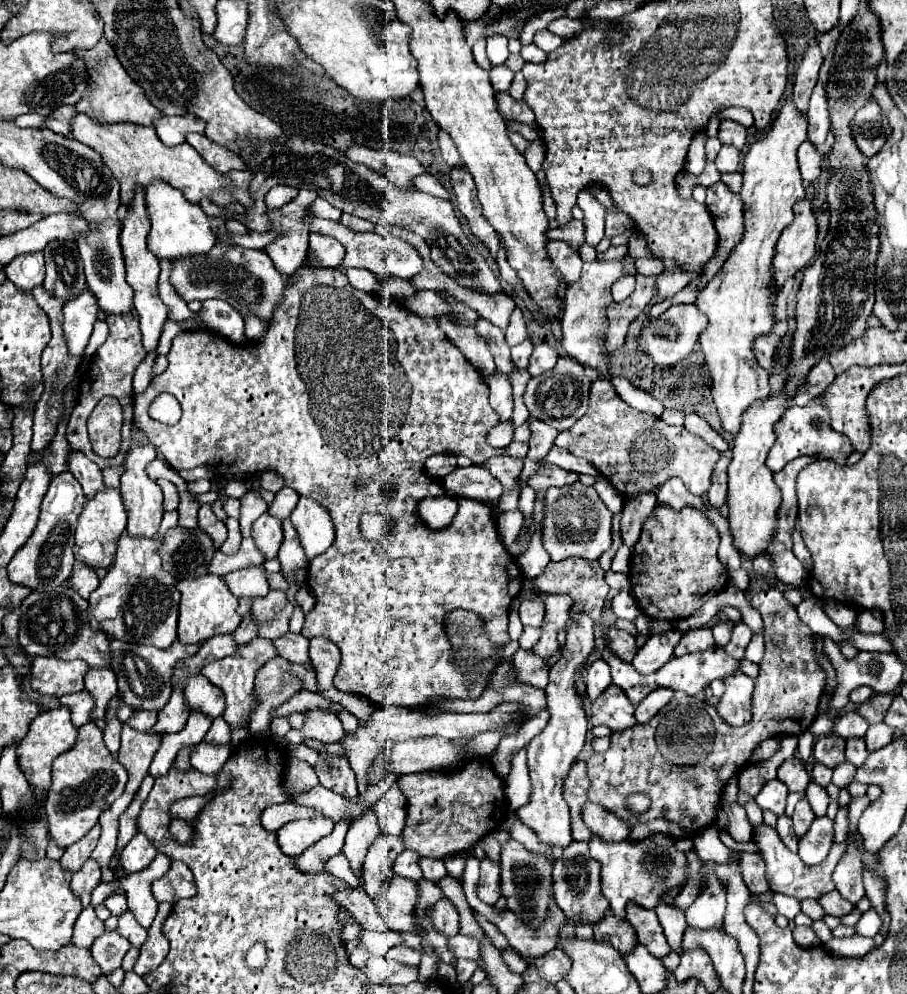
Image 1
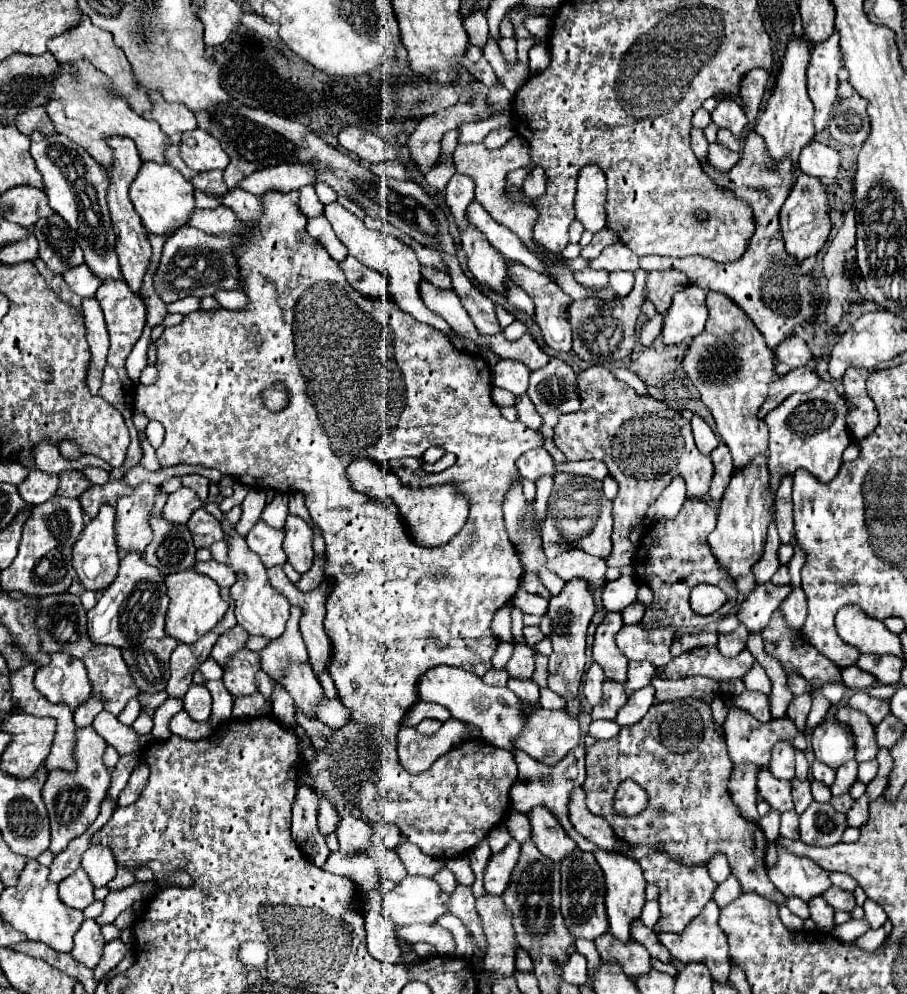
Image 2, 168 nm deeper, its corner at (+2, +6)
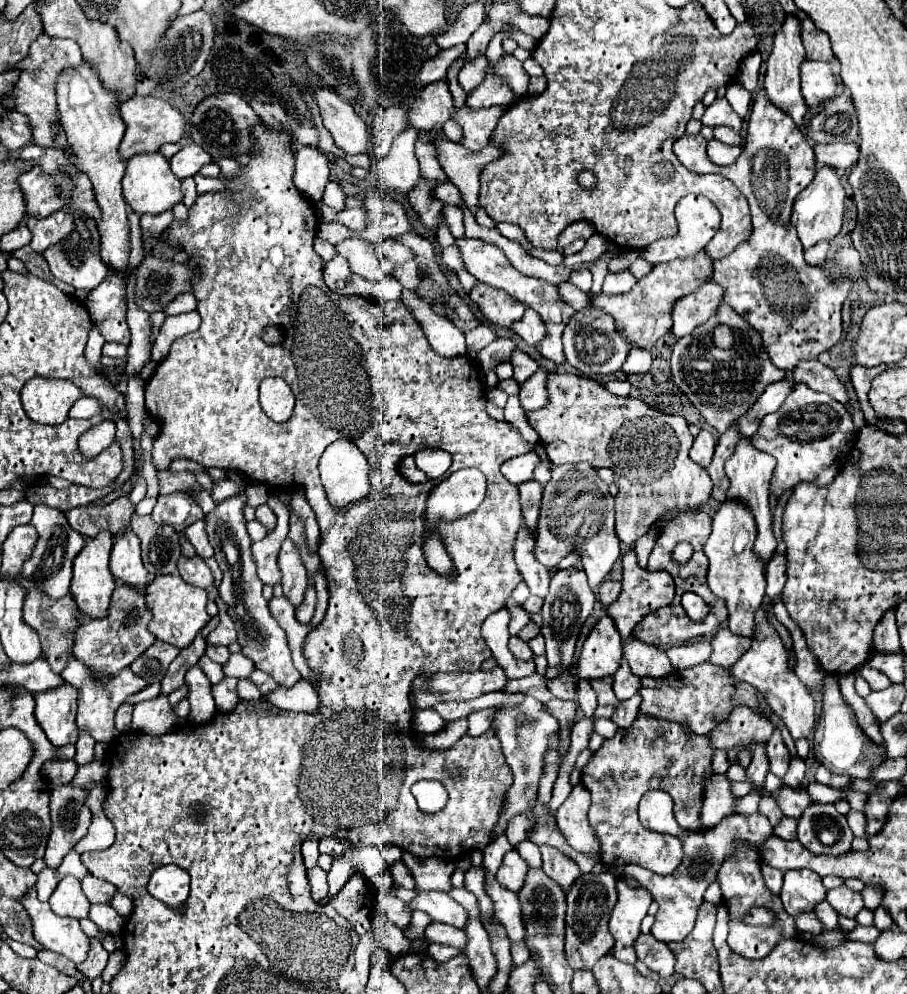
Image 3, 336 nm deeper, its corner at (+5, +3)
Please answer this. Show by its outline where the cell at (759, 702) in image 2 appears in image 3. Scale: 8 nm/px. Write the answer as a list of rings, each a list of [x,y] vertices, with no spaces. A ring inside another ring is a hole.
[[[737,706],[729,720],[719,724],[711,734],[711,746],[713,750],[733,750],[747,744],[765,744],[773,734],[773,724],[755,712],[751,712],[747,706]]]

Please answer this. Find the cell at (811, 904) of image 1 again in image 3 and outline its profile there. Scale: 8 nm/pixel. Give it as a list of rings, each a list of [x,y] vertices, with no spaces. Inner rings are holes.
[[[827,900],[815,906],[815,914],[817,914],[817,918],[825,924],[827,930],[831,930],[831,928],[837,926],[837,918],[839,918],[839,914],[831,908],[831,904],[829,904]]]

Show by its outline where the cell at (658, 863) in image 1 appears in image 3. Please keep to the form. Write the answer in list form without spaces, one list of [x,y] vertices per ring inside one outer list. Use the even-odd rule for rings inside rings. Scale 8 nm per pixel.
[[[623,880],[617,882],[617,892],[619,900],[609,920],[609,930],[615,938],[613,956],[625,964],[635,964],[637,956],[633,944],[641,934],[641,920],[645,918],[653,898],[649,896],[647,890],[629,888]]]

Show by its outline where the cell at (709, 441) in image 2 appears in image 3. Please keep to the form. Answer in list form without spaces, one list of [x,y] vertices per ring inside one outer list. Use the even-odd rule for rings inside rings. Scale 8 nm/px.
[[[701,430],[699,436],[697,436],[695,442],[693,442],[693,448],[691,448],[689,456],[691,456],[691,460],[697,462],[699,466],[707,468],[707,466],[711,464],[713,450],[715,450],[715,438],[711,436],[709,430]]]

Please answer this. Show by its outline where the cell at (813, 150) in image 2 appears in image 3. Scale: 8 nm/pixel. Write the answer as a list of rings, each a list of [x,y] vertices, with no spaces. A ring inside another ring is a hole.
[[[815,144],[815,158],[817,166],[833,166],[843,174],[857,164],[859,144]]]

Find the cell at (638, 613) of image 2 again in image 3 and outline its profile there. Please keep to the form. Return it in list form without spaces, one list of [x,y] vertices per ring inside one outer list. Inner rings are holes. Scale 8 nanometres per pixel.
[[[633,550],[627,552],[621,560],[623,560],[623,590],[619,594],[619,600],[615,600],[615,604],[611,604],[611,608],[607,608],[607,614],[613,618],[621,638],[629,640],[635,624],[645,614],[671,604],[671,600],[675,596],[675,584],[673,584],[671,574],[667,574],[667,572],[649,572],[649,570],[641,568],[637,564],[637,556]]]

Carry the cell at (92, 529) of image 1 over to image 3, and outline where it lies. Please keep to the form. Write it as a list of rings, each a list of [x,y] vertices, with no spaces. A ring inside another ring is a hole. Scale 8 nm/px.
[[[101,530],[93,540],[85,542],[85,548],[79,552],[73,564],[73,580],[71,580],[71,594],[79,606],[79,610],[89,618],[103,618],[109,610],[109,600],[115,590],[115,578],[109,570],[109,554],[113,546],[111,532]]]

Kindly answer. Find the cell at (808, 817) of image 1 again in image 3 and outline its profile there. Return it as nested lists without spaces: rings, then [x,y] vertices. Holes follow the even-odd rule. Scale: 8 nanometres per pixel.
[[[791,756],[789,770],[787,770],[787,774],[781,780],[783,780],[785,786],[799,788],[801,786],[801,780],[803,780],[803,774],[805,774],[805,760],[799,758],[799,756]]]

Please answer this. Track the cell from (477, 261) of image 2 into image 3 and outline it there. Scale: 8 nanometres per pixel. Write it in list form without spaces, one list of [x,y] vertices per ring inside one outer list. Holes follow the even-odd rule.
[[[477,282],[469,298],[479,306],[487,322],[501,328],[509,328],[513,322],[521,320],[525,312],[525,306],[519,304],[519,300],[511,300],[511,296],[507,296],[503,290],[491,288],[483,282]]]

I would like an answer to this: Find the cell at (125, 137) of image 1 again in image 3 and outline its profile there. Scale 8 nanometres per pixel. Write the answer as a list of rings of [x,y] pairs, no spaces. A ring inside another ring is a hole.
[[[47,34],[39,36],[35,44],[31,44],[31,52],[15,64],[11,70],[19,70],[19,80],[15,82],[9,98],[13,100],[13,108],[29,118],[31,134],[33,134],[33,144],[37,146],[49,146],[49,148],[61,148],[67,150],[67,140],[65,136],[53,136],[51,126],[59,122],[59,110],[57,110],[57,96],[55,96],[55,82],[57,76],[63,68],[67,66],[79,66],[81,64],[81,50],[73,40],[63,40],[63,38],[51,38]]]

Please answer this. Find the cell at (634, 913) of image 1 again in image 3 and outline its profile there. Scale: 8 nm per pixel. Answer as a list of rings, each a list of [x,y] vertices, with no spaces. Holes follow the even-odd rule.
[[[641,934],[635,942],[635,952],[637,958],[661,978],[671,978],[675,974],[675,954],[669,950],[667,944],[655,940],[655,936]]]

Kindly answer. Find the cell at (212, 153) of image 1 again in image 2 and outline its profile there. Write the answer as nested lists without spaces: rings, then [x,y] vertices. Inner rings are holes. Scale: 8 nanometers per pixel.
[[[204,129],[186,131],[182,135],[180,155],[186,161],[186,165],[196,171],[222,171],[230,163],[230,157],[222,149],[222,145],[218,145],[218,139]]]

